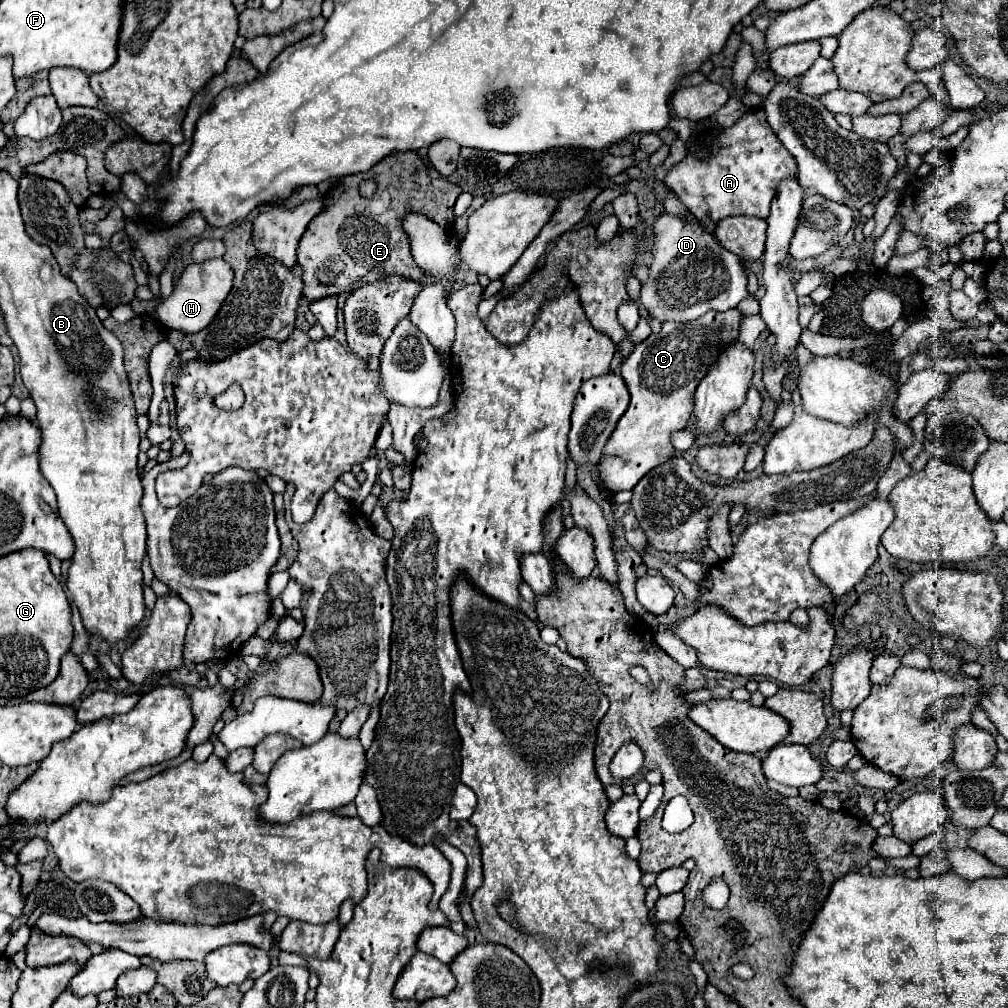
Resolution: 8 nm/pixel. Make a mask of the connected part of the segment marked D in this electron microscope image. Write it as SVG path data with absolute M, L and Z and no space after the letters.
M661 214L655 224L653 264L649 266L649 282L641 286L641 304L653 318L665 320L697 320L709 310L735 308L747 292L747 276L741 260L721 248L713 234L705 232L699 222L683 222L677 216Z

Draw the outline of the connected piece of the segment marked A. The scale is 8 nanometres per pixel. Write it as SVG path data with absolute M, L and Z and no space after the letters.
M753 108L753 110L745 112L733 126L715 128L709 134L705 134L703 138L695 140L693 148L685 156L685 160L675 164L673 168L669 168L663 182L689 208L689 212L693 216L697 216L697 220L711 218L713 222L719 222L727 216L767 218L771 198L777 192L779 184L787 178L797 178L797 160L783 148L781 140L769 128L763 108Z

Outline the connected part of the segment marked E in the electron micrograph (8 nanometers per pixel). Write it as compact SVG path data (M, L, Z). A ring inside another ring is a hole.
M413 150L391 152L366 173L343 176L341 182L329 192L329 198L325 198L321 214L309 222L299 242L297 264L303 268L303 296L313 302L325 296L343 294L353 286L357 290L393 274L415 282L425 280L411 258L401 218L407 208L411 208L427 212L433 222L449 230L453 226L453 204L459 194L461 188L457 184L431 176L423 158ZM365 178L375 178L379 184L373 198L359 196L357 186Z

